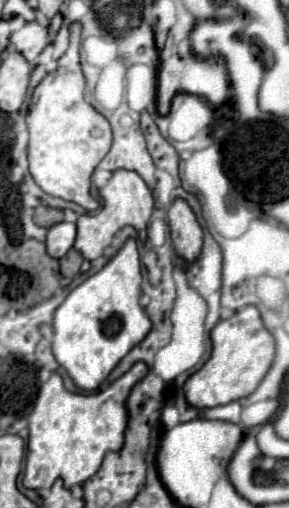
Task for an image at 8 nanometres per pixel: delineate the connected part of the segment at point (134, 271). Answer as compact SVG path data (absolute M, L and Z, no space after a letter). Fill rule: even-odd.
M131 237L101 271L75 287L57 307L53 317L53 355L79 389L97 389L113 367L149 333L151 321L139 305L139 297L141 263L137 241Z

